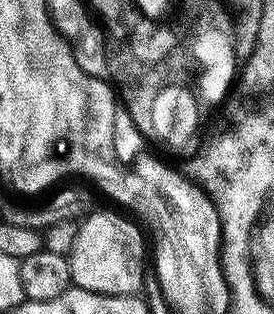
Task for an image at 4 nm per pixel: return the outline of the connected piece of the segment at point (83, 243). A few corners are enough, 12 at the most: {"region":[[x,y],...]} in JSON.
{"region":[[113,212],[77,225],[72,283],[142,291],[145,240]]}

